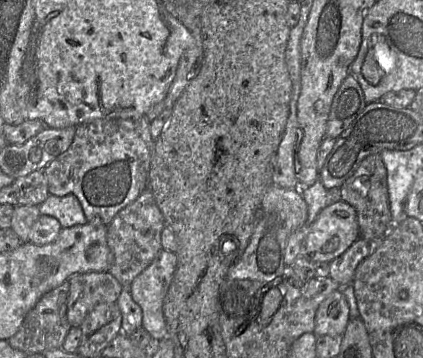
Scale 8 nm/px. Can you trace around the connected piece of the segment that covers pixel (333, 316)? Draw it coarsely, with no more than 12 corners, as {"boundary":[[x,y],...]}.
{"boundary":[[337,289],[319,305],[313,333],[343,336],[348,302]]}

